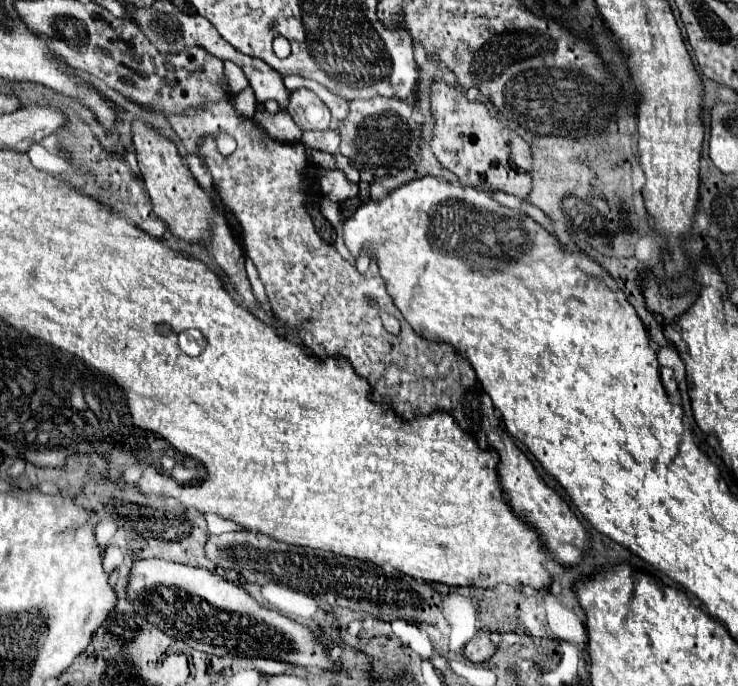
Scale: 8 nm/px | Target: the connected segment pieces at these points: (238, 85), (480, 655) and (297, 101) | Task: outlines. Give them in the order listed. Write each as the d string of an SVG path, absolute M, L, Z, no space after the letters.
M225 61L225 73L231 77L231 89L235 93L243 91L249 83L247 83L247 77L243 75L243 71L233 63L233 61Z
M479 633L477 637L473 637L467 645L463 655L471 661L471 663L485 663L487 659L491 659L491 655L495 653L495 645L489 639L487 633Z
M295 89L291 93L287 111L291 113L293 121L301 131L329 129L331 123L329 107L325 107L325 103L321 103L321 99L309 89Z

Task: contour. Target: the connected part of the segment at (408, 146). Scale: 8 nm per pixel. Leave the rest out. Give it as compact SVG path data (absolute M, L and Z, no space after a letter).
M397 97L353 101L349 105L349 115L337 127L341 135L341 153L359 173L369 171L375 179L395 175L413 163L413 155L419 149L421 125L415 121L415 111L415 103Z

